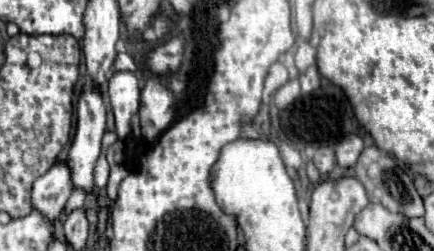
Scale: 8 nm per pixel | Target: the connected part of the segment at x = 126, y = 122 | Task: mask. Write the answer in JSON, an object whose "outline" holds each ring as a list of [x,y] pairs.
{"outline":[[[116,72],[110,78],[108,94],[116,118],[116,134],[120,140],[126,140],[132,116],[138,114],[140,108],[140,82],[132,72]]]}

